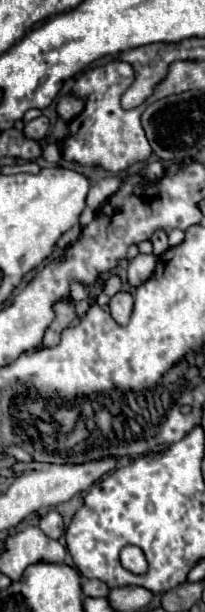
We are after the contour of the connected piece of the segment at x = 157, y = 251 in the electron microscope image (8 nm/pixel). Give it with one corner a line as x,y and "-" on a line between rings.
158,229
151,238
153,254
157,257
163,254
168,248
168,236
162,229

